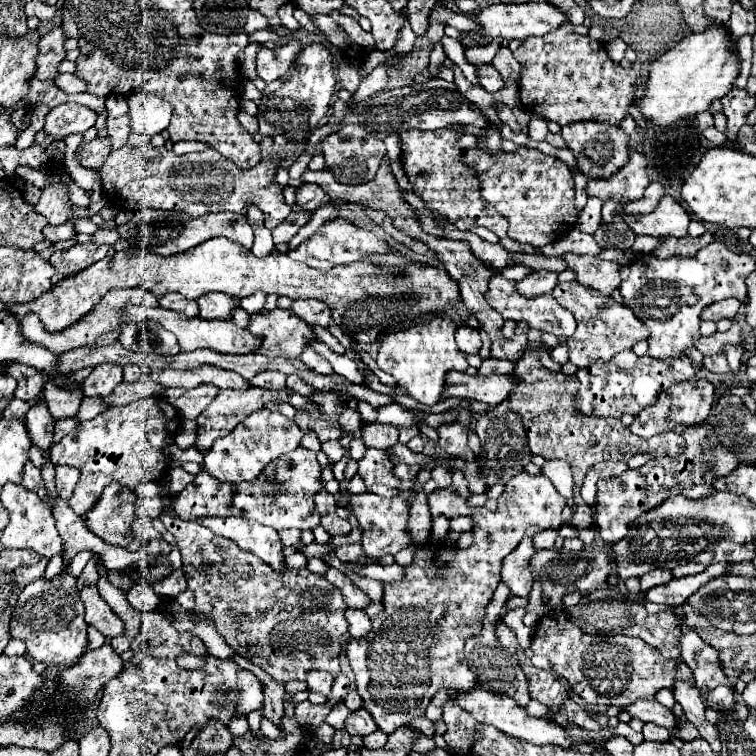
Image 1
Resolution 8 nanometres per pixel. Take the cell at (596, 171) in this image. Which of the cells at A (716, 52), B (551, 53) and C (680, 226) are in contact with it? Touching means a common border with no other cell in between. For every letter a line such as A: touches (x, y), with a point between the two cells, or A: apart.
A: apart
B: touches (591, 120)
C: apart

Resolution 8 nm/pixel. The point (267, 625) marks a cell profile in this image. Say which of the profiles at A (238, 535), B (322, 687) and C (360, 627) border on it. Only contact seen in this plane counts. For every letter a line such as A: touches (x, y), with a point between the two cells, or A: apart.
A: touches (243, 549)
B: touches (319, 670)
C: touches (347, 624)

